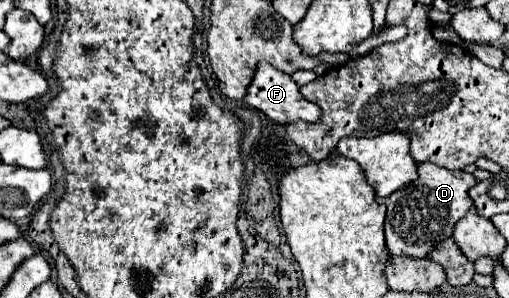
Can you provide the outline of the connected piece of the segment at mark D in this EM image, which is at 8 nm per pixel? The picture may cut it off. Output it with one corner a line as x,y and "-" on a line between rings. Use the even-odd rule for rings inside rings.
418,164
418,178
394,194
380,198
386,204
386,248
392,256
424,258
434,244
452,236
454,224
470,210
472,200
468,190
476,184
474,174
464,170
446,170
434,164

